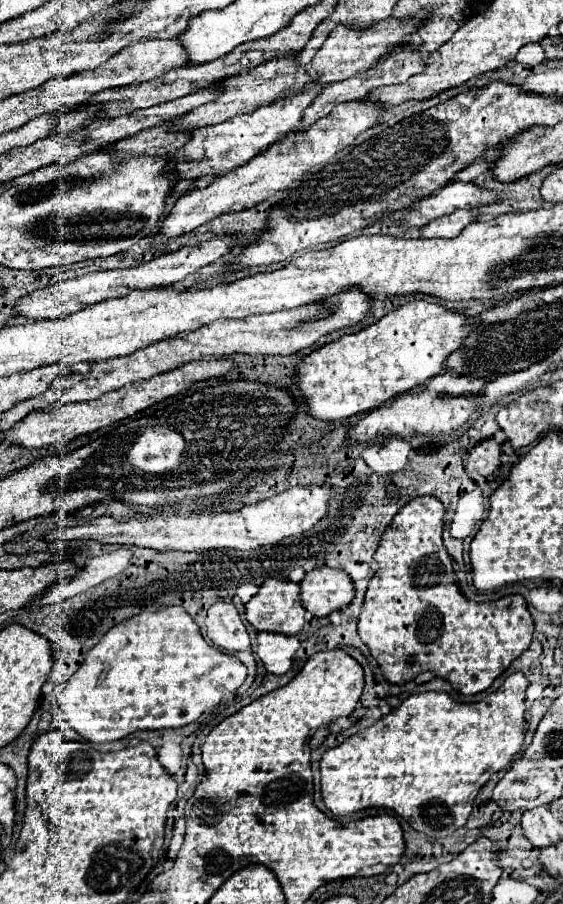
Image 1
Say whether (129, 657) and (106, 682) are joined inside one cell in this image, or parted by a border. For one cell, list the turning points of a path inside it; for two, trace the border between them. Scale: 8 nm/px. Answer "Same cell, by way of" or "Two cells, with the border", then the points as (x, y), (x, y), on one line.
Same cell, by way of (118, 666)

